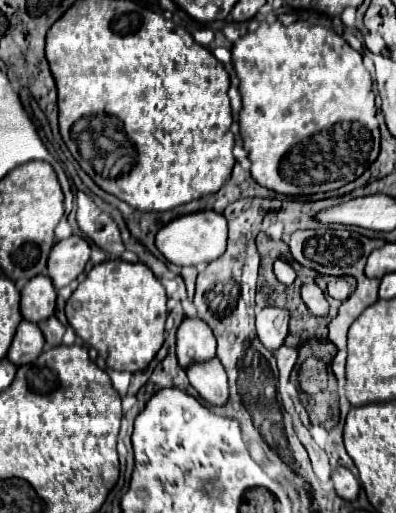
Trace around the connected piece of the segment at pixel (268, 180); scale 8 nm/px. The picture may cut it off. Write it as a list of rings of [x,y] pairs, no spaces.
[[[298,20],[292,25],[282,25],[280,21],[274,23],[262,23],[256,31],[246,33],[240,37],[234,47],[232,47],[232,63],[234,71],[240,79],[240,95],[242,95],[242,111],[240,111],[240,135],[244,137],[244,149],[248,151],[248,159],[252,161],[252,177],[258,185],[272,189],[276,193],[284,195],[312,195],[312,193],[324,193],[338,189],[356,177],[360,177],[378,157],[380,153],[380,129],[376,121],[376,103],[374,103],[374,93],[372,93],[372,77],[366,71],[362,63],[362,55],[354,51],[338,33],[334,33],[328,27],[322,25],[310,25],[310,22]]]

